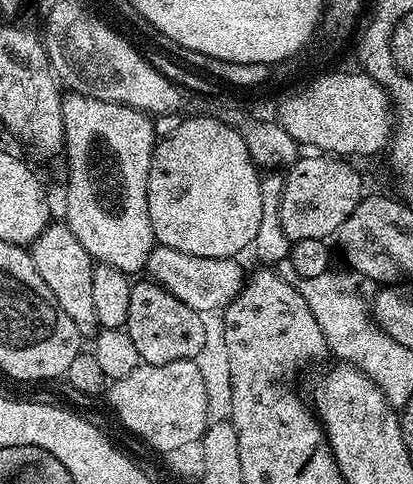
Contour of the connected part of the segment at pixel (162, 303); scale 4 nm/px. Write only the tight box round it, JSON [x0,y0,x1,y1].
[124,280,206,364]

